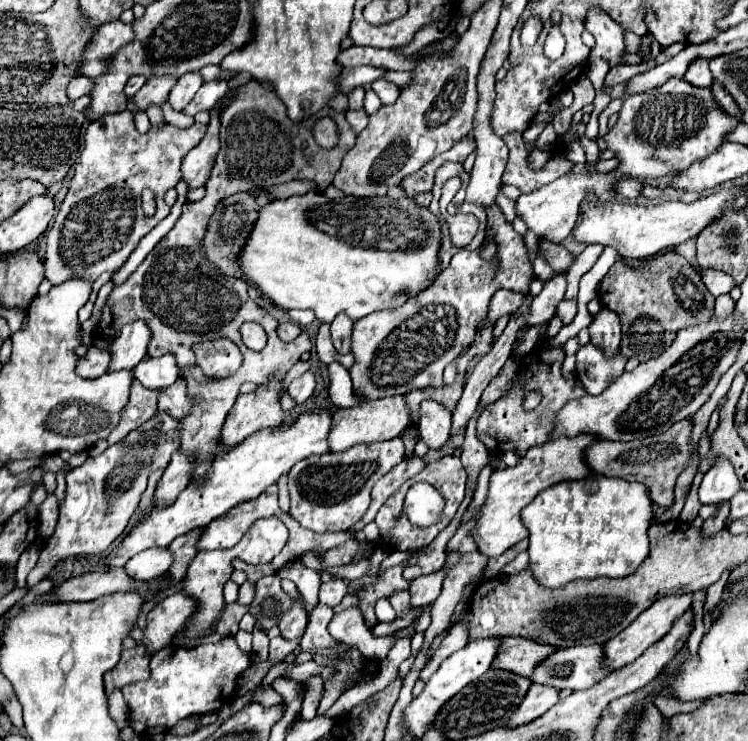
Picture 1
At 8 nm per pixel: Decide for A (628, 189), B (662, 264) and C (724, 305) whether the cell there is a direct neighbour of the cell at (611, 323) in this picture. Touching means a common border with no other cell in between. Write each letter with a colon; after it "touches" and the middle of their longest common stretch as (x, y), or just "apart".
A: apart
B: touches (619, 321)
C: apart

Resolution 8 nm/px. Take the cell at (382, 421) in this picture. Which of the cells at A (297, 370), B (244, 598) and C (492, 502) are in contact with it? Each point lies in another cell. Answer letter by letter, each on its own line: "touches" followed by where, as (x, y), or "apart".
A: apart
B: apart
C: apart

